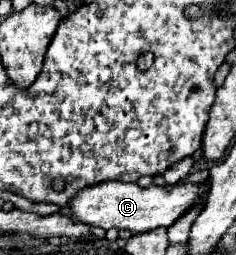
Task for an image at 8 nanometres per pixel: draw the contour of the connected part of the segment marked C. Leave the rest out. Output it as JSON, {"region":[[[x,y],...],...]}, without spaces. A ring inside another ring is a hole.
{"region":[[[110,180],[106,184],[96,184],[92,188],[82,188],[74,200],[70,200],[68,208],[74,220],[88,224],[88,226],[100,226],[104,230],[118,228],[118,230],[130,230],[132,234],[148,232],[154,228],[168,228],[174,224],[176,218],[180,218],[190,206],[194,206],[194,200],[202,194],[202,184],[174,184],[174,186],[156,186],[150,184],[148,188],[140,188],[138,184],[124,184],[118,180]]]}

